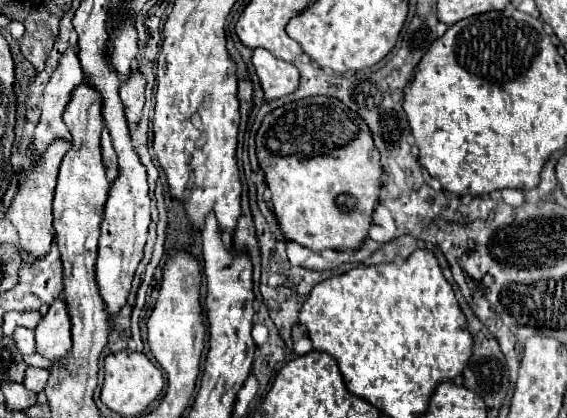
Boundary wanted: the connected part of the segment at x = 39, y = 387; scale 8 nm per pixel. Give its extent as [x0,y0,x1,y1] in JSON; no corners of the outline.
[23,367,49,393]

